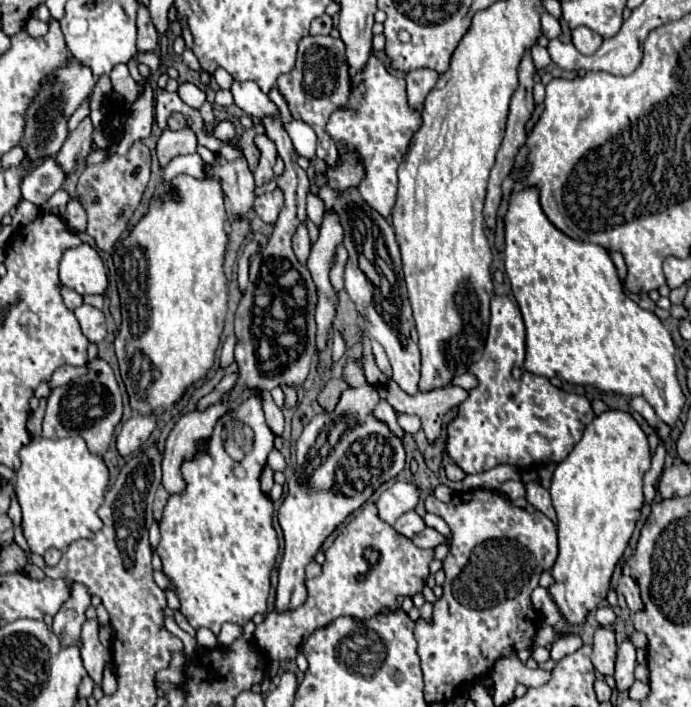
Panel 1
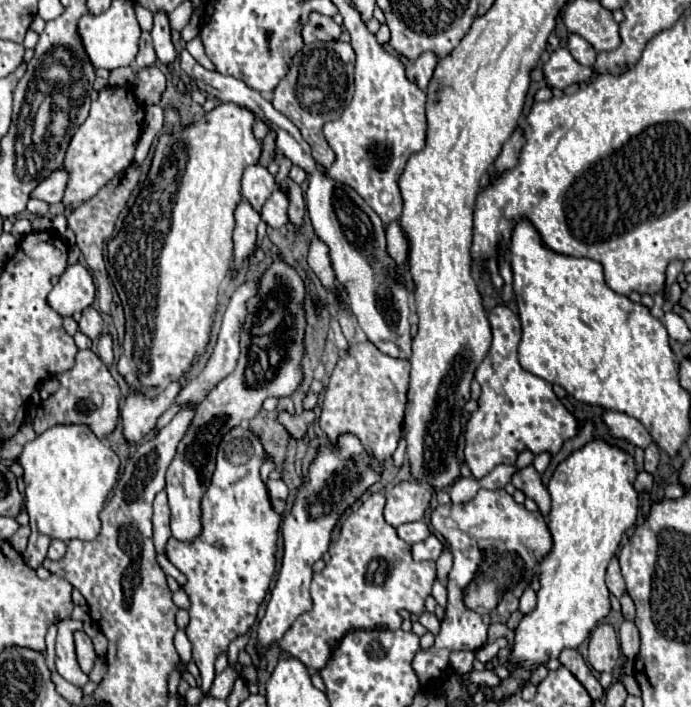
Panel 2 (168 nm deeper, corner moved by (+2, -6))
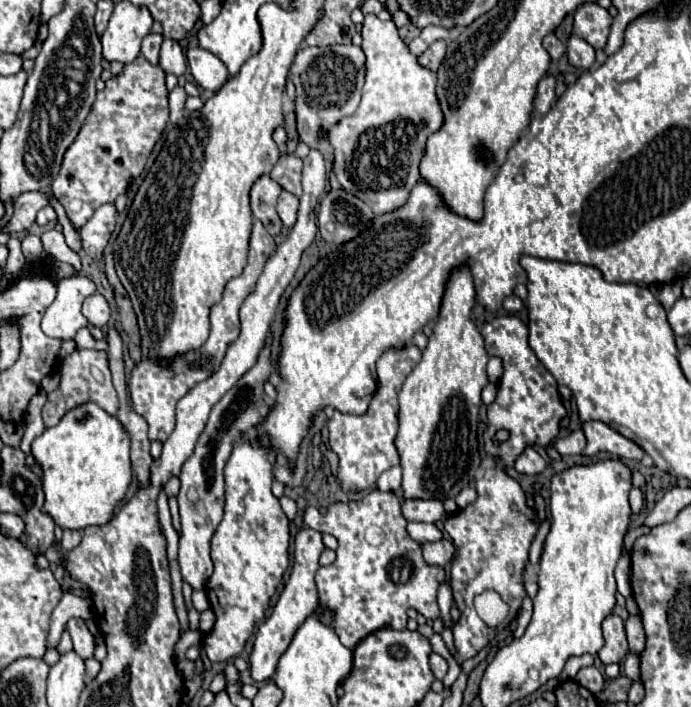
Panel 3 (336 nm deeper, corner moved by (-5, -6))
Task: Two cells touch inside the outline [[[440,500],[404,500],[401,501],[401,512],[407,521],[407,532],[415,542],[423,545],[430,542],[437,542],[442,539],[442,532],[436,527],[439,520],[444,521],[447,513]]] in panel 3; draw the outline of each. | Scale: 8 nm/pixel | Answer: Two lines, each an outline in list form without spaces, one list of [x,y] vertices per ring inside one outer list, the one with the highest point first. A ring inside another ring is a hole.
[[[404,500],[401,501],[401,512],[409,522],[437,523],[447,518],[442,504],[440,500]]]
[[[407,521],[407,532],[409,536],[420,545],[437,542],[437,540],[441,540],[443,536],[436,525],[436,523]]]

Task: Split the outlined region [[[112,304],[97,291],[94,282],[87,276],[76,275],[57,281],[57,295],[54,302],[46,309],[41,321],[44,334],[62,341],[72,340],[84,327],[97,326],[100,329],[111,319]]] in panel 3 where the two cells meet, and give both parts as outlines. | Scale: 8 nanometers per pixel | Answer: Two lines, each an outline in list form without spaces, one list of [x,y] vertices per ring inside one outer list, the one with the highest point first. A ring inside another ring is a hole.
[[[76,275],[57,281],[56,299],[46,309],[41,321],[44,334],[67,341],[75,338],[82,328],[89,327],[81,308],[84,299],[96,291],[94,282],[87,276]]]
[[[93,292],[84,299],[81,311],[88,320],[89,325],[100,327],[100,329],[111,319],[112,304],[106,301],[106,297],[100,292]]]

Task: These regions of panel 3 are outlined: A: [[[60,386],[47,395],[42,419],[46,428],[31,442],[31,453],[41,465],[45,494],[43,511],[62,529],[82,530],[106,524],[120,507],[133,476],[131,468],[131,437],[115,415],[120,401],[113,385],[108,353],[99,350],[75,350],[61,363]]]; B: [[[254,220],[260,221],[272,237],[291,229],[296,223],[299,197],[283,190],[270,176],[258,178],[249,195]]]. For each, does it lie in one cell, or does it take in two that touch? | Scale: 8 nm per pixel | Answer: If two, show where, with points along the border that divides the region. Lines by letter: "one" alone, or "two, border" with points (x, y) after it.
A: two, border (114, 415), (95, 402), (84, 401), (72, 407), (54, 425), (46, 428)
B: two, border (282, 189), (276, 200), (275, 210), (284, 230)

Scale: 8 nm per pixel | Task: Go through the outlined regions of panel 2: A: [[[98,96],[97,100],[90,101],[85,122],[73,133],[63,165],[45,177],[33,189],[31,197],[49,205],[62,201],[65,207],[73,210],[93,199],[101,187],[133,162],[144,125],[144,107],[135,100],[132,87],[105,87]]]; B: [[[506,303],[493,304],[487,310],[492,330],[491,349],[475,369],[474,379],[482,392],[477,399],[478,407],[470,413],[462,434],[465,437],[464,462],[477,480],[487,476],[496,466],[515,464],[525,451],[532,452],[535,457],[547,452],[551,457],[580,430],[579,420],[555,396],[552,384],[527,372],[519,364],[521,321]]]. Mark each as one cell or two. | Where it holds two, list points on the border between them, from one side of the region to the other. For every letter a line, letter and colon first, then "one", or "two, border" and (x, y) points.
A: two, border (63, 164), (69, 176), (61, 197), (62, 200)
B: one

